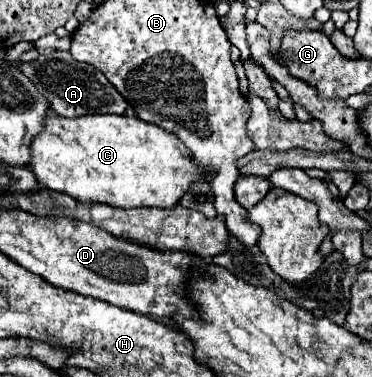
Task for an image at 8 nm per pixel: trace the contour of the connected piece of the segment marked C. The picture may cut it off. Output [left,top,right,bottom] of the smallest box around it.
[29,114,207,208]

